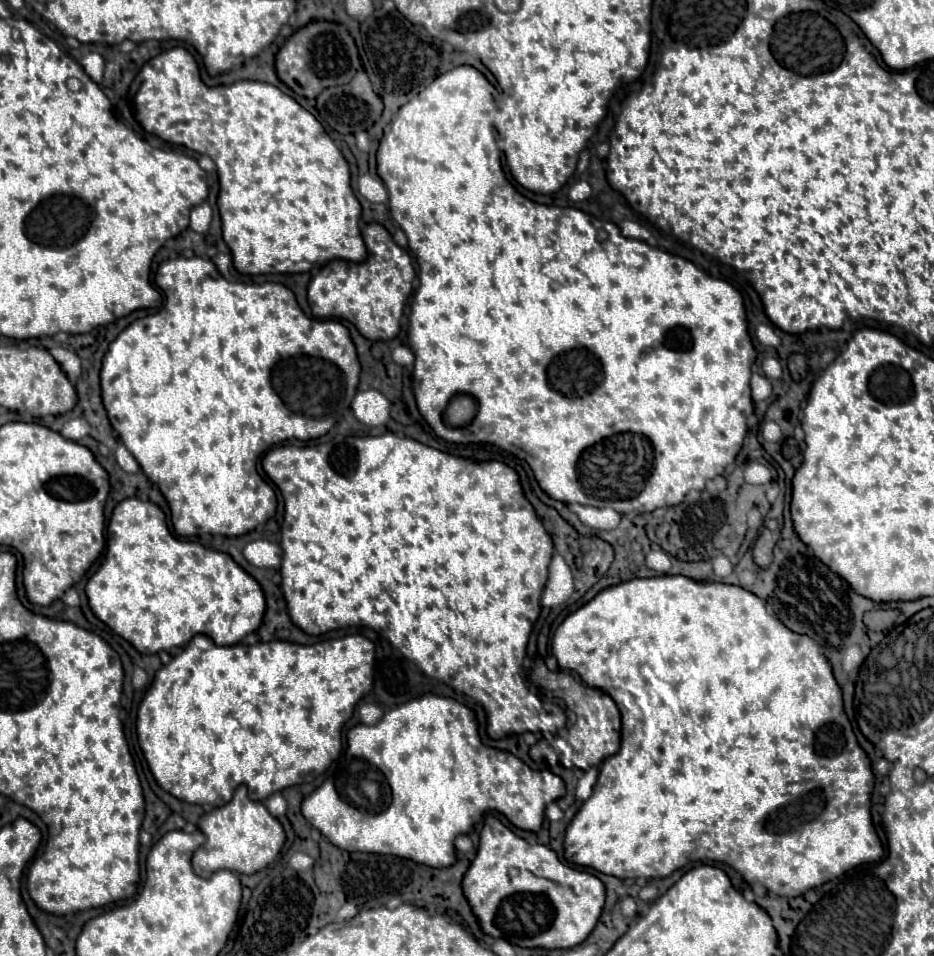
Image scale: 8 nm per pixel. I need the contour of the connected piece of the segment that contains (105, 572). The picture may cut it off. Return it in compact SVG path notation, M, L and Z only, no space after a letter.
M124 499L120 501L114 511L112 517L108 521L108 539L106 539L106 555L102 565L98 567L98 571L88 579L86 583L86 597L88 597L88 607L94 613L94 617L98 617L102 623L106 623L114 633L118 633L122 639L126 639L136 651L140 653L158 653L158 651L170 651L174 647L184 647L186 643L190 643L196 635L206 635L210 637L216 645L234 645L238 643L242 637L246 637L248 633L256 631L258 625L262 623L262 615L266 609L266 601L264 601L264 593L260 589L260 585L238 565L234 563L234 559L226 553L218 553L218 551L210 551L206 547L202 547L200 543L192 543L192 541L178 541L164 519L164 513L158 505L150 503L150 501L140 501L140 499Z

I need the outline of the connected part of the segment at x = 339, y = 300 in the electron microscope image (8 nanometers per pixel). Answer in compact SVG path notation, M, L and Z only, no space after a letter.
M370 223L362 229L364 243L368 247L368 259L364 263L350 261L330 261L308 285L308 303L314 317L320 319L346 319L356 325L356 329L366 339L392 339L400 331L400 319L404 316L406 299L414 288L416 276L410 255L400 249L390 233L378 225Z

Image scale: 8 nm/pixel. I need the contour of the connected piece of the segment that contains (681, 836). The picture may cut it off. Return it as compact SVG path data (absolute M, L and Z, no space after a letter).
M682 575L632 579L600 591L592 601L568 615L554 633L552 653L560 669L578 673L588 687L610 695L622 715L620 751L602 763L592 795L566 827L564 859L568 863L618 879L664 879L692 861L716 861L730 865L746 883L760 883L772 895L798 897L858 865L874 863L884 855L870 817L870 793L874 785L870 759L854 737L830 663L810 637L792 633L774 615L766 613L766 603L754 593L736 585L696 583Z

